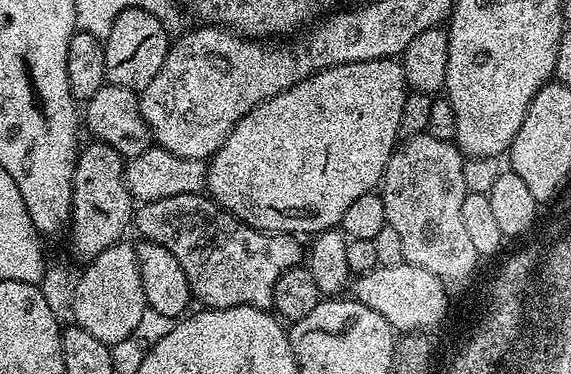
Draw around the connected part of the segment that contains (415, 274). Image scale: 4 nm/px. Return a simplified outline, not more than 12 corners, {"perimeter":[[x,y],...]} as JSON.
{"perimeter":[[408,263],[356,278],[356,300],[402,334],[433,331],[446,282]]}

